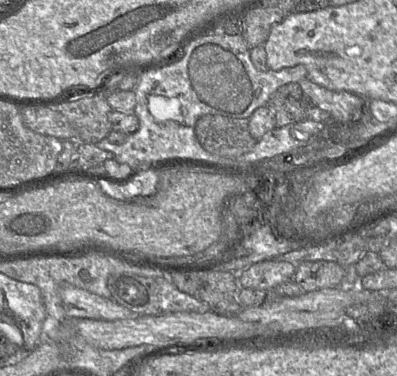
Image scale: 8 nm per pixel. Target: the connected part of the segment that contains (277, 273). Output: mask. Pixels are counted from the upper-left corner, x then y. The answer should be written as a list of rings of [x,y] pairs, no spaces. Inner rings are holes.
[[[264,260],[238,274],[240,288],[267,289],[293,279],[296,264],[282,260]]]

